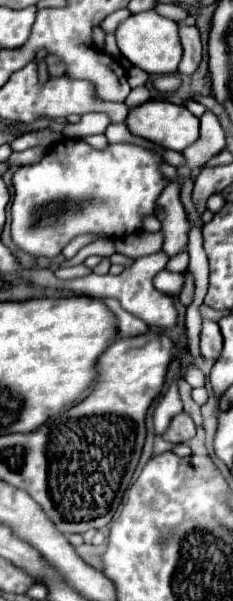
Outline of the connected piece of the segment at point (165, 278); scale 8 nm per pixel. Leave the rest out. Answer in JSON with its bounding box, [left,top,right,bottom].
[154,269,182,295]

